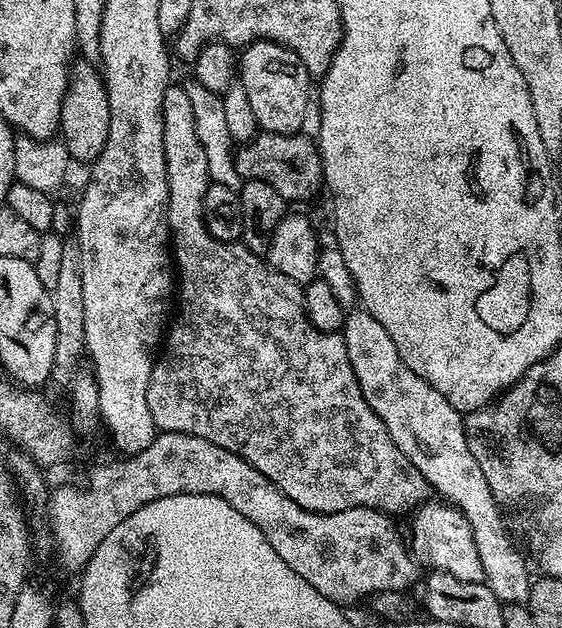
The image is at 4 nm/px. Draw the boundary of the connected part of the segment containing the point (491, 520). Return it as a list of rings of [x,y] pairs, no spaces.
[[[360,307],[349,310],[340,332],[361,394],[387,427],[396,447],[424,475],[431,488],[468,519],[489,589],[504,605],[525,604],[530,597],[532,574],[519,551],[512,546],[500,515],[501,506],[491,495],[484,471],[468,447],[463,414],[403,363],[396,343],[370,312]]]

